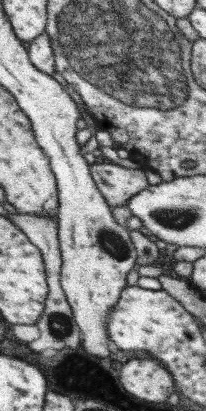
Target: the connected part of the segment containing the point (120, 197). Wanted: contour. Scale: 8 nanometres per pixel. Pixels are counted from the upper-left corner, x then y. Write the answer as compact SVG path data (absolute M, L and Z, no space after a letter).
M98 160L89 165L89 173L109 206L125 206L131 196L148 186L143 168L128 169Z

